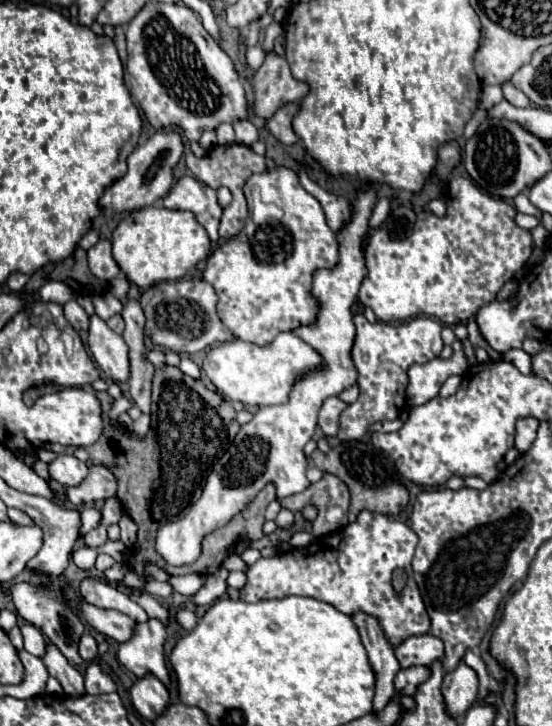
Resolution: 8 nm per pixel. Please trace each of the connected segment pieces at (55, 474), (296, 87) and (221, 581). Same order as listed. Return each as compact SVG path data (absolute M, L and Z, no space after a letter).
M59 455L53 463L49 463L51 477L63 487L77 487L87 477L87 463L79 461L75 455Z
M275 51L265 53L263 65L253 77L253 87L253 113L261 119L269 119L281 105L297 103L309 93L309 85L305 81L297 81L289 71L287 59Z
M219 567L213 575L205 577L205 585L193 595L195 605L211 605L215 599L225 595L227 589L227 575L229 571L225 567Z

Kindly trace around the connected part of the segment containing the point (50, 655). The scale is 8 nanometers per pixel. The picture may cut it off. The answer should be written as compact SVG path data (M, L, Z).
M49 643L47 649L45 649L45 655L43 655L43 663L49 671L51 677L55 677L61 685L63 685L63 691L71 697L79 697L85 693L85 687L83 687L83 675L75 669L75 665L71 665L67 661L67 657L53 645Z

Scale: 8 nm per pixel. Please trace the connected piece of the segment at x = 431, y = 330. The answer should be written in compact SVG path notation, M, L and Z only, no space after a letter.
M355 315L353 323L357 327L357 335L355 335L355 345L351 351L353 363L359 371L359 379L357 385L361 389L361 395L355 403L351 403L343 413L341 413L341 425L339 425L339 433L337 437L341 441L353 441L353 439L361 439L367 433L367 427L375 421L383 421L383 419L397 419L403 405L405 405L405 389L407 389L407 369L415 363L427 363L431 359L435 359L441 353L441 325L431 319L431 317L413 317L411 321L393 325L393 323L369 323L363 315Z

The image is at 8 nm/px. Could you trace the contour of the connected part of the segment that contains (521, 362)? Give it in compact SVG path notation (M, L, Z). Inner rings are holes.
M509 349L509 351L503 353L501 357L503 357L503 361L513 363L521 373L525 373L525 375L531 373L531 357L529 357L529 353L525 353L523 349Z

